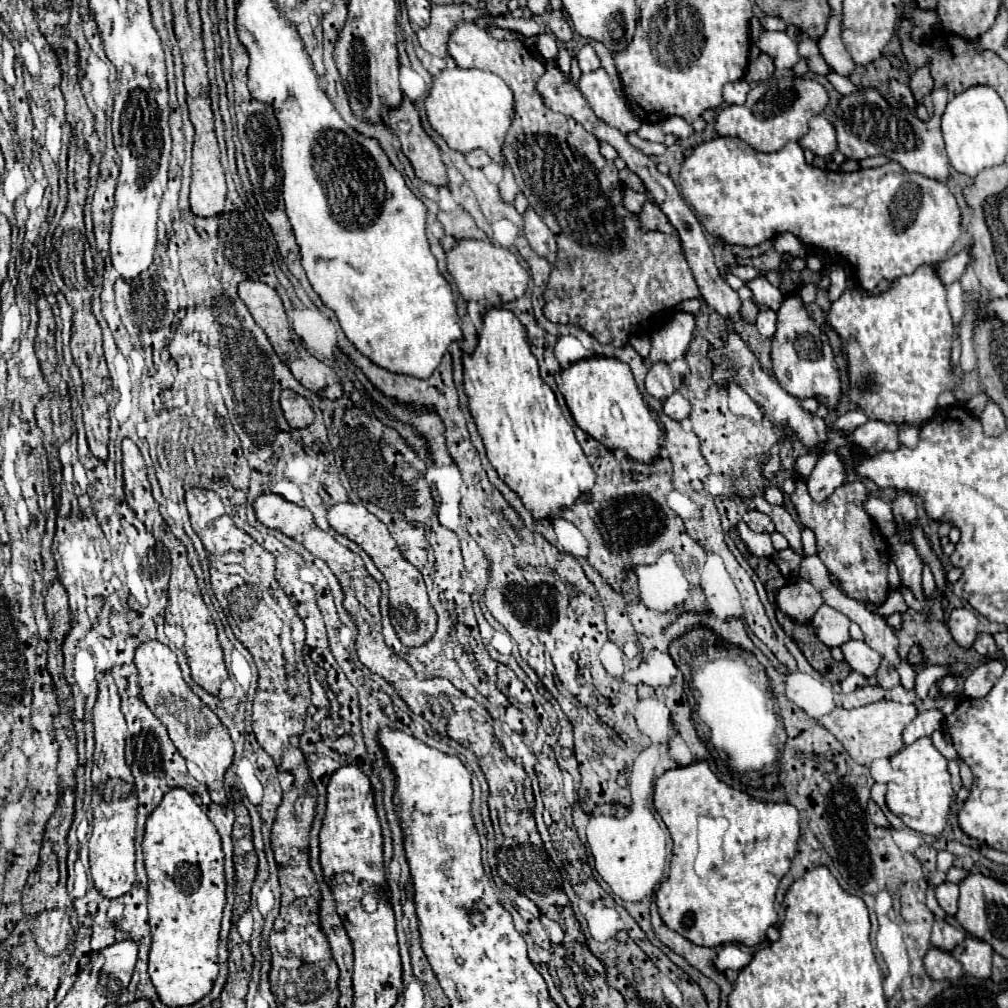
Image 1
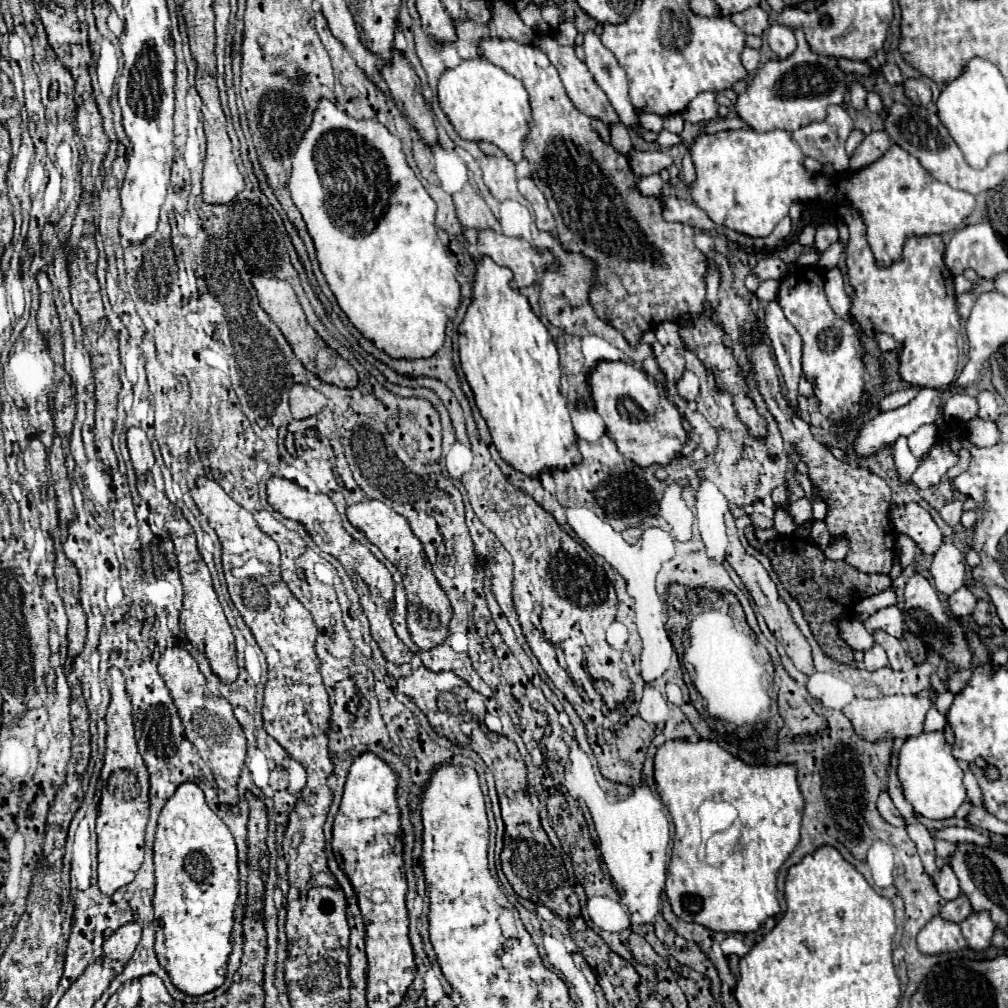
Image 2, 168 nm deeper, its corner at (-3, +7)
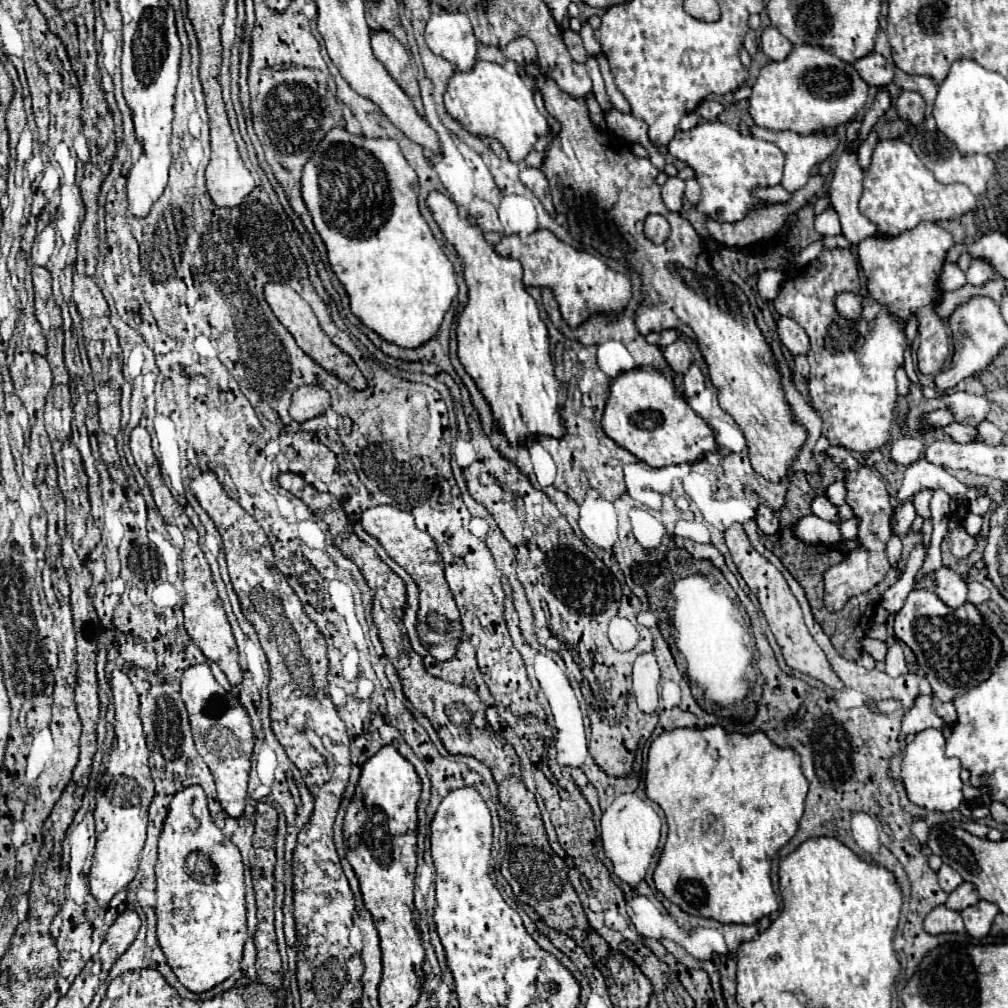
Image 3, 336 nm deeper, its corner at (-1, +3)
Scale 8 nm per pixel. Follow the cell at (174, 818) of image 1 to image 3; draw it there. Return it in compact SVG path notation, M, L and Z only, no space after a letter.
M188 786L174 794L168 816L158 840L156 862L156 920L158 920L158 944L168 960L168 966L176 974L178 982L194 992L202 994L226 978L230 978L242 960L242 946L246 942L246 898L244 898L244 864L238 848L222 834L212 822L206 796L200 786Z

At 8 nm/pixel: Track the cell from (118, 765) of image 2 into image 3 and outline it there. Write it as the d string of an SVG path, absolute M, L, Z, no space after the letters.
M120 670L112 672L112 694L114 694L114 732L116 742L110 750L110 760L106 774L102 778L102 790L96 796L94 820L96 820L96 852L88 874L90 892L100 906L106 906L112 896L124 890L138 872L138 856L146 842L146 822L148 806L154 798L154 782L148 768L148 748L142 732L142 722L138 718L138 694Z

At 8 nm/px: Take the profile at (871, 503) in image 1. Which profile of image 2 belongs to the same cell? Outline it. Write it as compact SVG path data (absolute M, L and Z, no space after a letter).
M910 502L904 508L896 506L892 512L892 524L896 532L908 534L912 540L916 540L918 548L930 556L942 544L942 532L938 524L932 520L930 512L916 502Z

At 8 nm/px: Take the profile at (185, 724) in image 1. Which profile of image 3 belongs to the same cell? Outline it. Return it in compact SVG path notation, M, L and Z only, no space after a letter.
M208 664L188 666L182 674L180 686L182 686L180 694L190 716L196 750L202 756L202 760L208 764L216 780L218 800L222 808L228 812L228 816L238 818L244 812L244 804L246 804L246 782L248 782L250 756L254 746L250 718L246 710L240 706L240 702L214 680Z

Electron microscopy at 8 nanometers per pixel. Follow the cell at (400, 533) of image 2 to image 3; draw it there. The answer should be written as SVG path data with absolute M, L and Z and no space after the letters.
M374 506L374 508L364 510L360 516L360 524L370 536L374 536L382 544L382 548L388 552L388 556L414 578L414 582L420 590L420 610L418 610L418 618L416 618L416 634L418 634L422 646L426 646L426 650L436 660L450 660L456 654L456 646L462 636L462 624L460 624L460 614L458 614L456 602L444 580L442 558L436 550L434 540L426 532L416 528L410 512L398 510L394 506Z

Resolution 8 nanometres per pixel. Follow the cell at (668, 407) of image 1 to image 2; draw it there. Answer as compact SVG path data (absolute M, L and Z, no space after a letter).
M690 370L684 372L682 380L678 382L678 392L684 400L696 400L700 394L700 384L698 384L698 376Z

